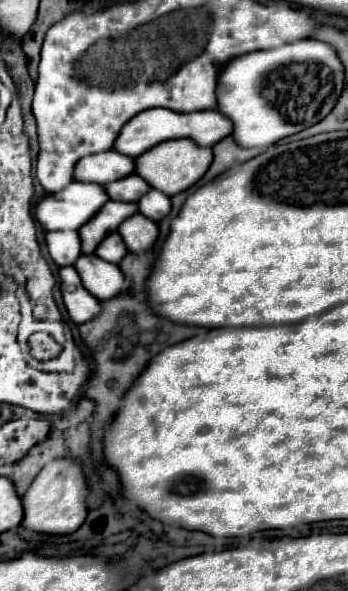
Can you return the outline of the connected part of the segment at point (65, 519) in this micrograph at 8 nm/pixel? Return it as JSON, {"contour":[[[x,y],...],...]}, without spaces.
{"contour":[[[69,458],[53,460],[37,474],[33,484],[21,498],[25,512],[21,526],[25,530],[33,530],[39,534],[55,534],[55,536],[71,534],[85,522],[87,516],[85,496],[87,496],[87,484],[83,480],[83,472],[79,464]]]}

